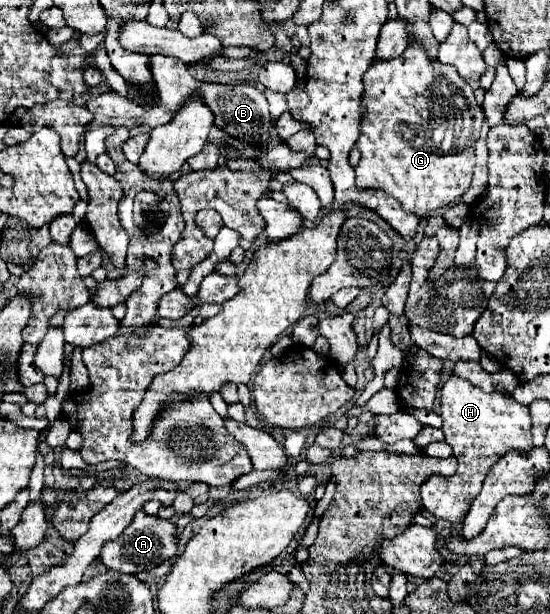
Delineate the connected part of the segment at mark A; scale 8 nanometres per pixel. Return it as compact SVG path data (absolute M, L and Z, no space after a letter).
M140 510L132 518L130 526L124 530L122 536L118 536L116 540L110 540L102 546L100 562L112 570L120 570L126 574L138 574L142 570L150 570L150 568L162 564L164 560L176 556L176 550L178 550L176 548L176 526L168 520L144 514Z

